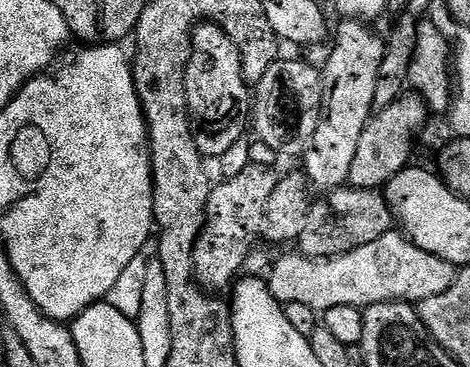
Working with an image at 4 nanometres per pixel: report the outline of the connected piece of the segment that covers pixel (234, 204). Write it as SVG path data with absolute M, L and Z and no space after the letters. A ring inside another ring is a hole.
M250 165L235 179L219 181L213 187L207 202L206 223L194 241L194 279L203 290L229 291L243 273L242 265L249 260L258 238L260 242L264 234L268 200L279 179L274 172L268 166Z

